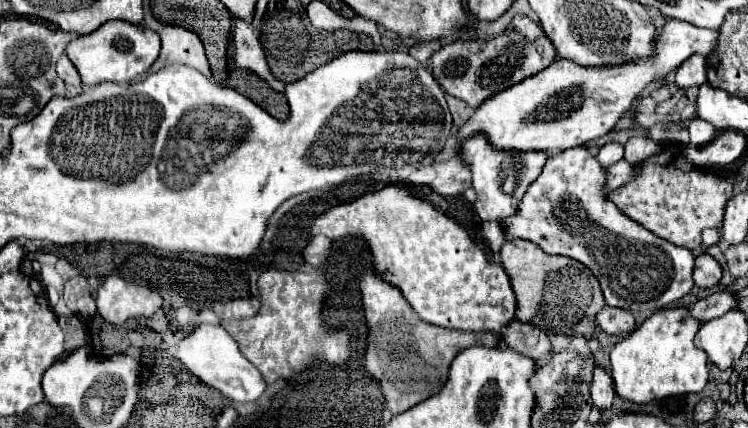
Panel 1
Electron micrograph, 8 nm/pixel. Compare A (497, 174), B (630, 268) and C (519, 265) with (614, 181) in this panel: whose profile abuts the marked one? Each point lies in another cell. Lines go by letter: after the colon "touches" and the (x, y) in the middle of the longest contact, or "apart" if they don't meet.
A: apart
B: touches (603, 184)
C: apart

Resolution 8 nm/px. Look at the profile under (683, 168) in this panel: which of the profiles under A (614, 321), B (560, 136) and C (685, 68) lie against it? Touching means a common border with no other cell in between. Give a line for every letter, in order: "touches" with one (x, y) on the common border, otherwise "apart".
A: apart
B: apart
C: apart

